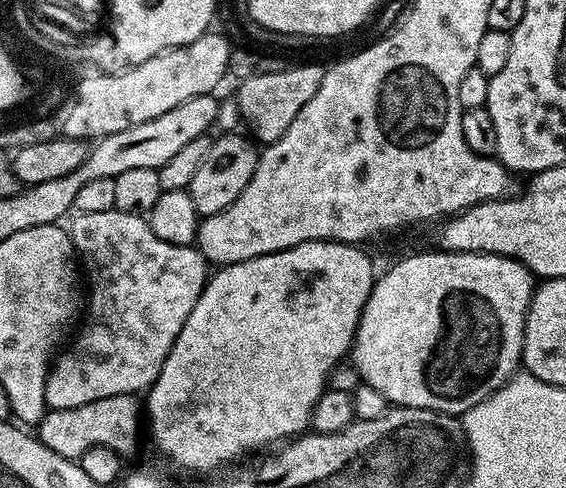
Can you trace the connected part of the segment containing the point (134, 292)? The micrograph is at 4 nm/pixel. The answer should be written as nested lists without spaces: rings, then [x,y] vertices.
[[[114,209],[89,212],[85,218],[91,222],[87,226],[88,238],[78,243],[77,250],[81,255],[86,285],[87,282],[91,285],[91,295],[85,298],[87,323],[75,346],[67,351],[64,349],[47,371],[45,400],[53,410],[77,408],[117,394],[138,395],[146,391],[161,372],[171,345],[177,340],[189,312],[193,312],[209,277],[209,263],[199,249],[194,245],[178,246],[161,240],[161,236],[149,228],[144,215]]]

